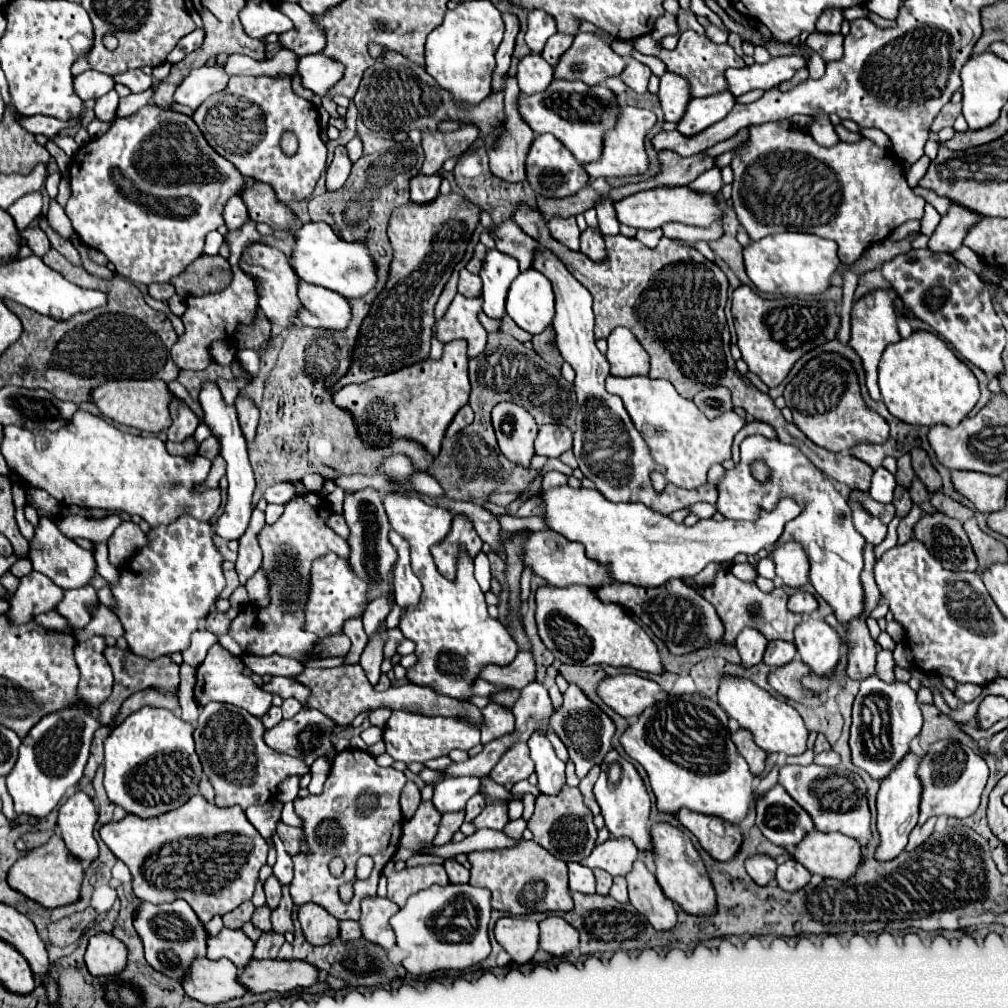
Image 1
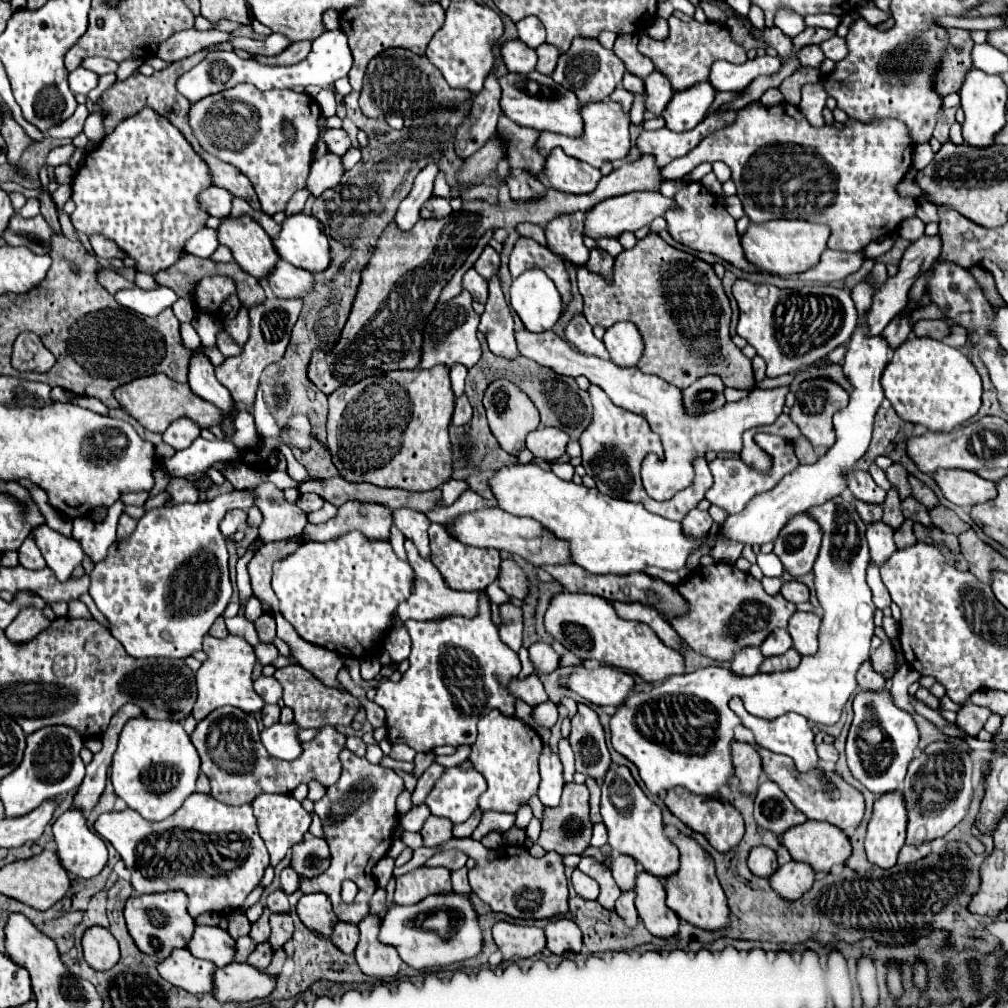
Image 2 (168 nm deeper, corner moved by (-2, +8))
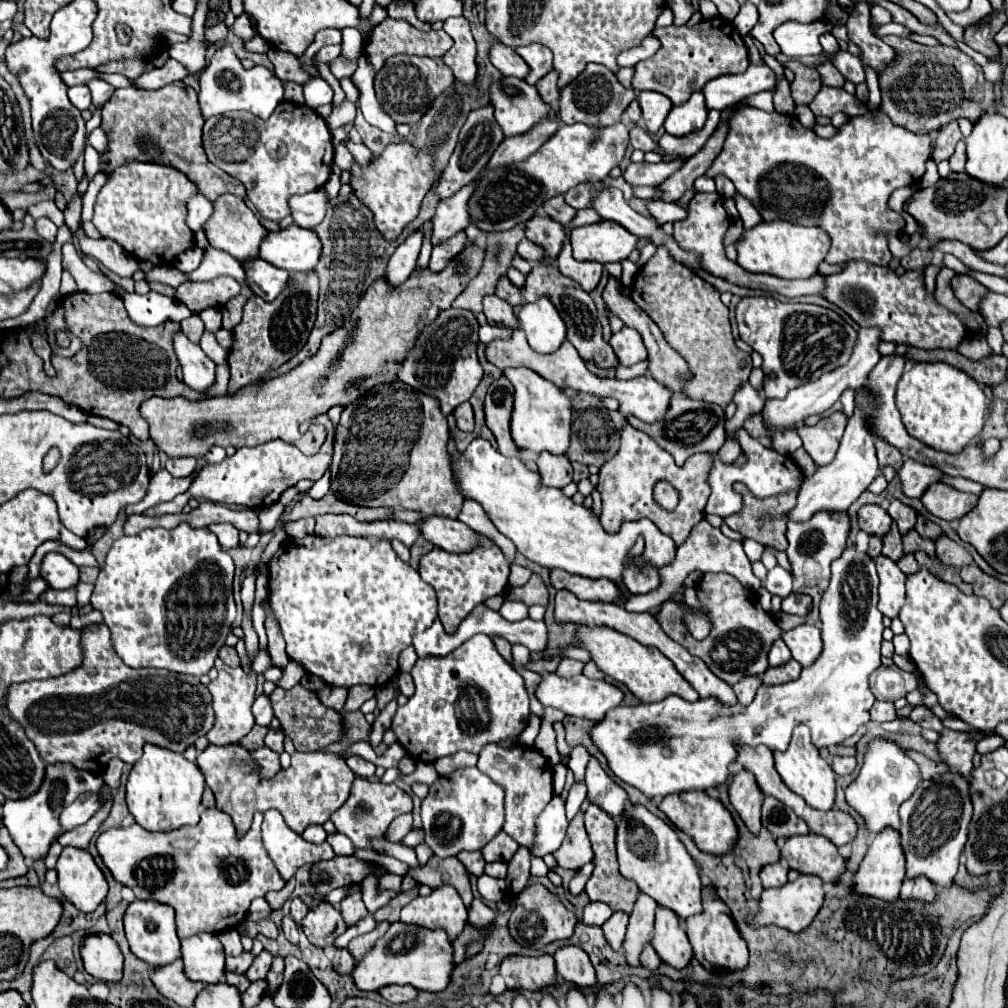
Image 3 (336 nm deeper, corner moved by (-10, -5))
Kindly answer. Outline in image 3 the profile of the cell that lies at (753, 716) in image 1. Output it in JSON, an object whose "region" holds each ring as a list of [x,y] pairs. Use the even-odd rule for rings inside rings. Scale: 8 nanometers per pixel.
{"region":[[[800,724],[794,730],[792,742],[784,752],[774,752],[774,760],[776,760],[776,770],[782,778],[782,782],[800,798],[804,798],[804,802],[816,810],[830,810],[834,806],[834,798],[836,798],[836,782],[834,782],[834,770],[830,768],[830,764],[820,756],[820,752],[812,746],[810,742],[810,730],[808,726]]]}

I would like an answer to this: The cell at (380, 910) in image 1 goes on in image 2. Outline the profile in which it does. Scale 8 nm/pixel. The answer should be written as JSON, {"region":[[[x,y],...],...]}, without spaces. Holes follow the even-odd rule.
{"region":[[[368,913],[360,923],[360,941],[354,951],[360,969],[370,977],[394,977],[402,965],[402,959],[396,947],[386,945],[378,939],[380,917]]]}

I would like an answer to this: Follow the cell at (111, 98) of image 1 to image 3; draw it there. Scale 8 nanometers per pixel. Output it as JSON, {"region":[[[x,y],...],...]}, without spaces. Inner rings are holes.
{"region":[[[100,78],[90,80],[86,86],[88,86],[90,92],[92,92],[92,104],[94,104],[94,106],[100,106],[100,104],[108,102],[110,96],[114,94],[114,90],[116,90],[116,88],[112,88],[112,84],[108,84],[108,82],[100,80]]]}

